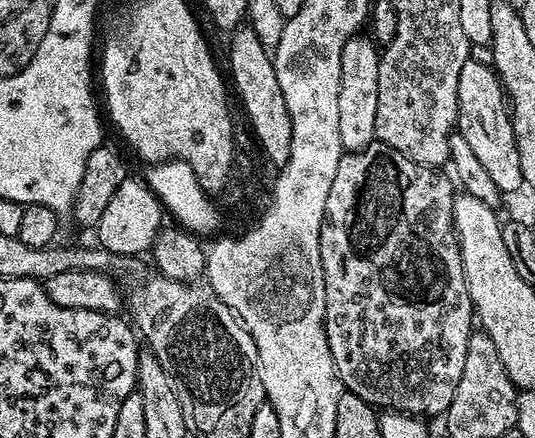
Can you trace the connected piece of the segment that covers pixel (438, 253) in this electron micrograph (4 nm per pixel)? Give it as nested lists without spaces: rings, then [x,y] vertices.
[[[374,142],[368,144],[362,152],[342,155],[339,170],[335,170],[335,182],[331,182],[331,194],[327,194],[325,221],[319,234],[319,258],[323,262],[323,282],[325,283],[327,342],[331,346],[331,358],[335,362],[335,370],[337,377],[341,379],[342,389],[351,394],[359,394],[363,402],[372,404],[378,410],[405,412],[409,416],[418,418],[444,417],[451,406],[451,398],[455,398],[455,386],[459,386],[459,378],[463,378],[463,361],[467,358],[467,342],[469,335],[475,330],[475,309],[463,274],[457,232],[453,229],[455,184],[448,175],[446,176],[436,167],[415,162],[391,146]]]

